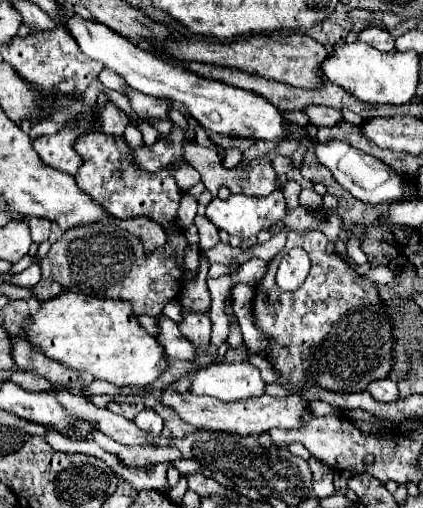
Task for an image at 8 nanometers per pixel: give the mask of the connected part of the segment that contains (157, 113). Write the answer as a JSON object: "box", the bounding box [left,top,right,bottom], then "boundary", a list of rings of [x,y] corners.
{"box":[124,88,172,136],"boundary":[[[126,88],[124,94],[128,96],[132,110],[142,118],[142,120],[150,120],[156,130],[160,132],[160,136],[166,136],[172,130],[172,120],[168,118],[168,108],[170,108],[170,100],[158,100],[152,96],[146,96],[142,92],[136,92],[132,88]]]}

